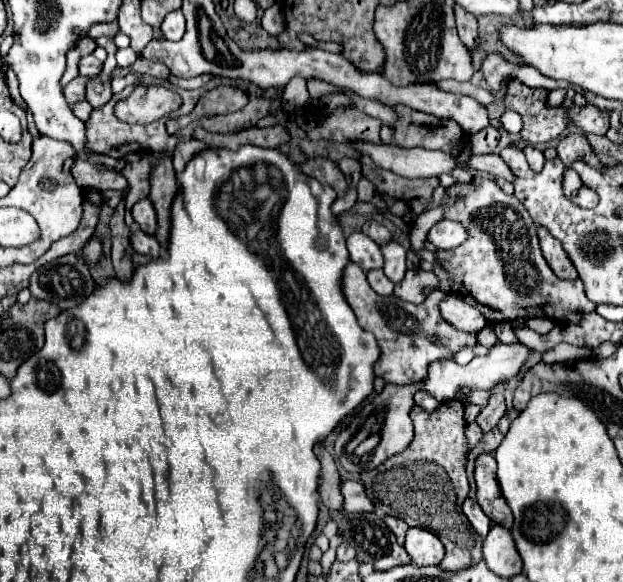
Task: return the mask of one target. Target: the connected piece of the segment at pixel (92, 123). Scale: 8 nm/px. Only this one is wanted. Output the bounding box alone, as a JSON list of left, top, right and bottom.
[80,86,204,160]

